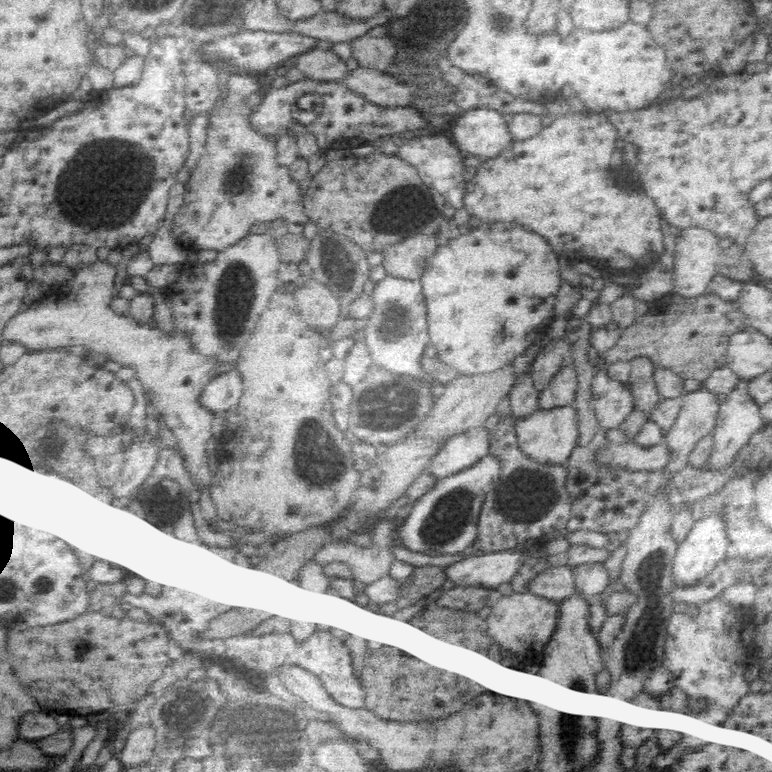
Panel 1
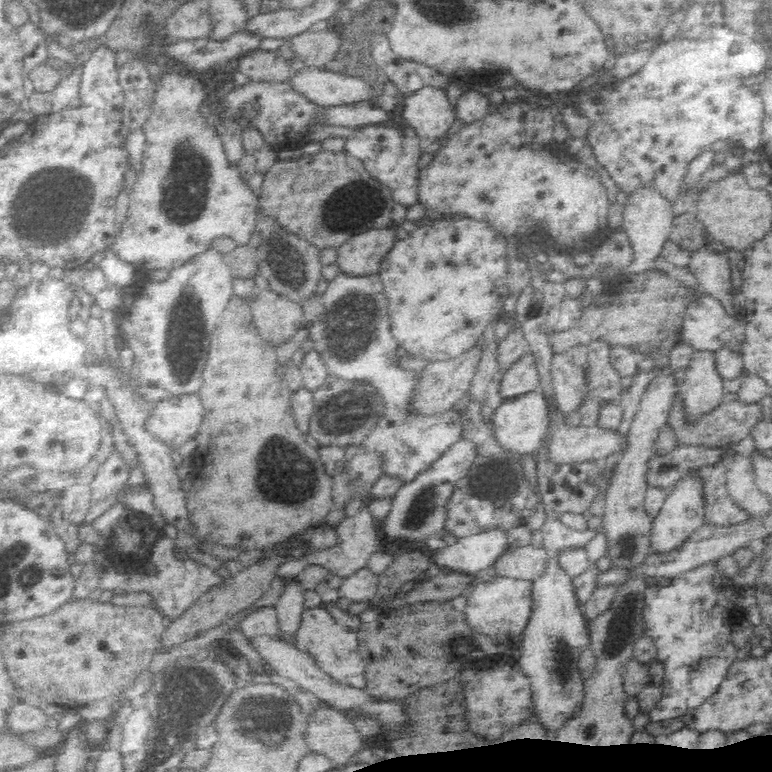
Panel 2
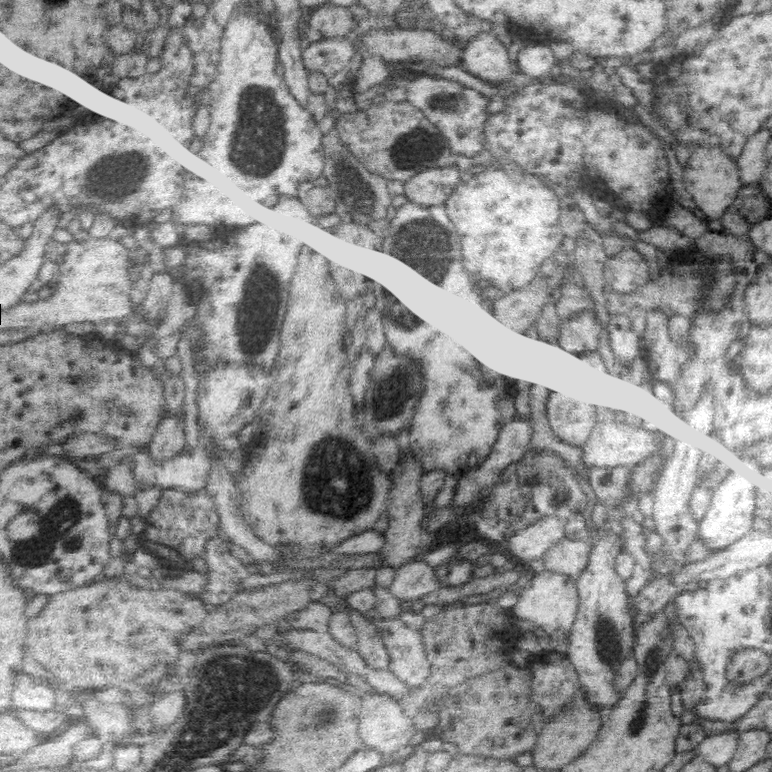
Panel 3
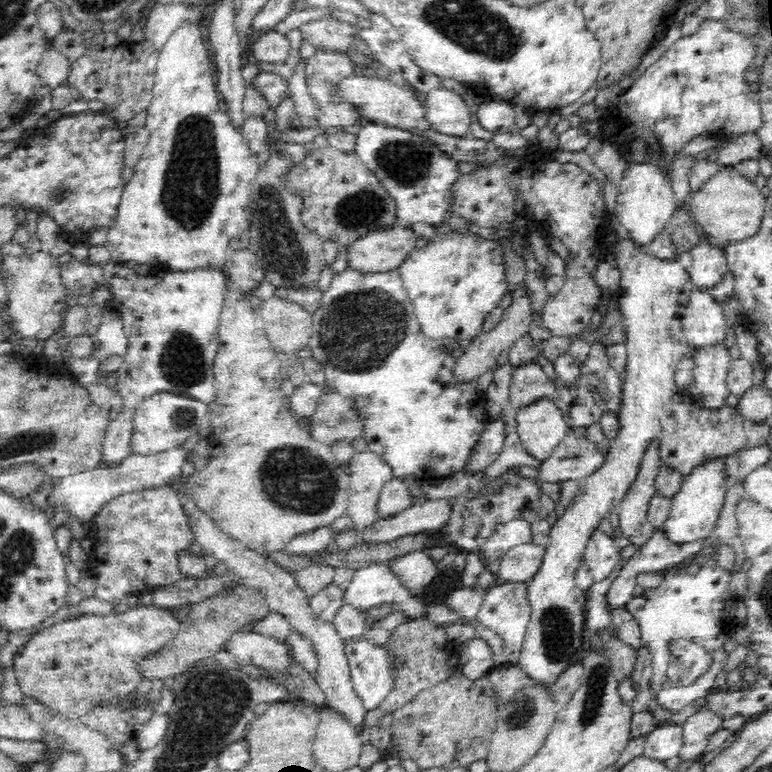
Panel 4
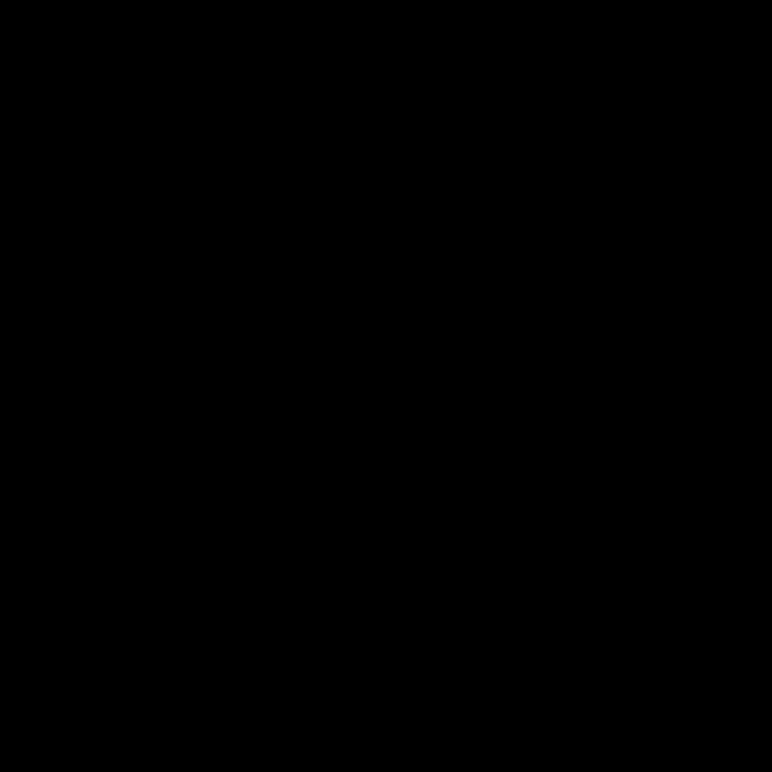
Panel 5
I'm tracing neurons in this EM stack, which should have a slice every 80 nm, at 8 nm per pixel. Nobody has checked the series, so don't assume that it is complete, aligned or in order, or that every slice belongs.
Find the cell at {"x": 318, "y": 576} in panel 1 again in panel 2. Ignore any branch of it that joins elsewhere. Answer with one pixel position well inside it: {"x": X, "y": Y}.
{"x": 290, "y": 607}

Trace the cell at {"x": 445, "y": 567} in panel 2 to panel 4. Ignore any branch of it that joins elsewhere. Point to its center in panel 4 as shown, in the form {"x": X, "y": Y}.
{"x": 520, "y": 532}

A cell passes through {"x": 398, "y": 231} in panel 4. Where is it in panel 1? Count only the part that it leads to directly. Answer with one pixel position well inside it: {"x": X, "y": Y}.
{"x": 407, "y": 260}

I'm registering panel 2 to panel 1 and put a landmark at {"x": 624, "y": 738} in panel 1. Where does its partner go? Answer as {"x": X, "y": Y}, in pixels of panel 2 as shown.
{"x": 619, "y": 694}

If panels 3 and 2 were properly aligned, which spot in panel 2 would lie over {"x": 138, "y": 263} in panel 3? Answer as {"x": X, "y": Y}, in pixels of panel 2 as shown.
{"x": 75, "y": 305}

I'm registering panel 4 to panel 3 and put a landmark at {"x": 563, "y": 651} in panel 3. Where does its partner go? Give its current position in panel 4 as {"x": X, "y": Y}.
{"x": 513, "y": 658}

